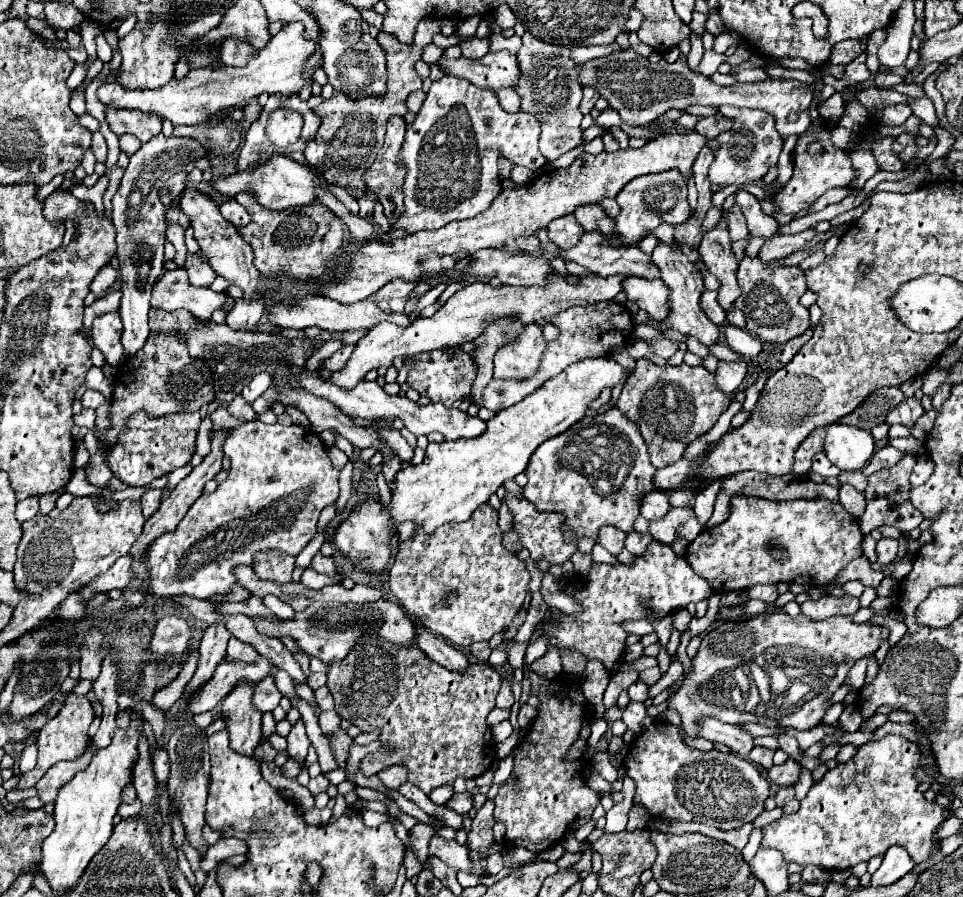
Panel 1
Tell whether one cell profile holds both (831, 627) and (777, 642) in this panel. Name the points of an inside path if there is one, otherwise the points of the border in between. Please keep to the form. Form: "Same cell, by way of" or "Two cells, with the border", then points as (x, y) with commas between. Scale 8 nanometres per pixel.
Same cell, by way of (818, 640)

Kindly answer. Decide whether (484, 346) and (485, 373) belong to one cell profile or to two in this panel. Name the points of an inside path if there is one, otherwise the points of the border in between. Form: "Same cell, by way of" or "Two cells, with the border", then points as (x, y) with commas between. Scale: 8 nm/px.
Same cell, by way of (484, 360)

